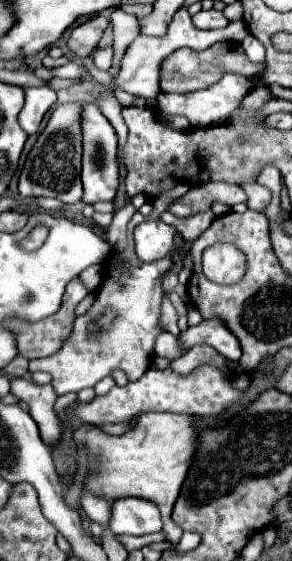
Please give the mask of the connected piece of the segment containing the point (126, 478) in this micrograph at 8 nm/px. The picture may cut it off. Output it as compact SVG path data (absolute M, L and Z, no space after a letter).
M143 413L137 419L137 425L119 437L107 435L93 425L85 425L73 433L77 445L87 445L87 467L91 467L95 459L101 459L101 471L97 471L97 475L93 475L93 471L91 475L85 475L83 485L113 499L141 497L155 501L161 509L161 517L165 523L163 531L167 535L167 541L173 545L179 543L183 529L177 523L173 523L171 511L179 497L181 485L189 473L189 465L193 463L197 437L199 427L195 425L195 417L185 413Z

